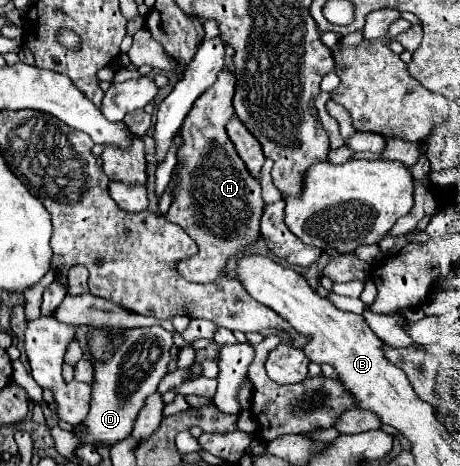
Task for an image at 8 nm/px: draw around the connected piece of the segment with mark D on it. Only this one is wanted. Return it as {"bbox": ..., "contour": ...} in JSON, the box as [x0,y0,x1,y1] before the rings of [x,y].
{"bbox":[72,326,172,448],"contour":[[[150,326],[150,328],[130,328],[124,332],[118,332],[116,336],[116,352],[112,358],[94,364],[94,384],[92,384],[92,398],[90,398],[90,410],[86,420],[80,424],[82,432],[78,428],[72,430],[72,434],[78,438],[78,448],[82,444],[90,446],[114,446],[122,440],[126,440],[132,434],[134,422],[138,418],[138,412],[144,406],[144,400],[158,390],[160,380],[168,374],[168,364],[172,360],[172,334],[166,332],[162,326]]]}

